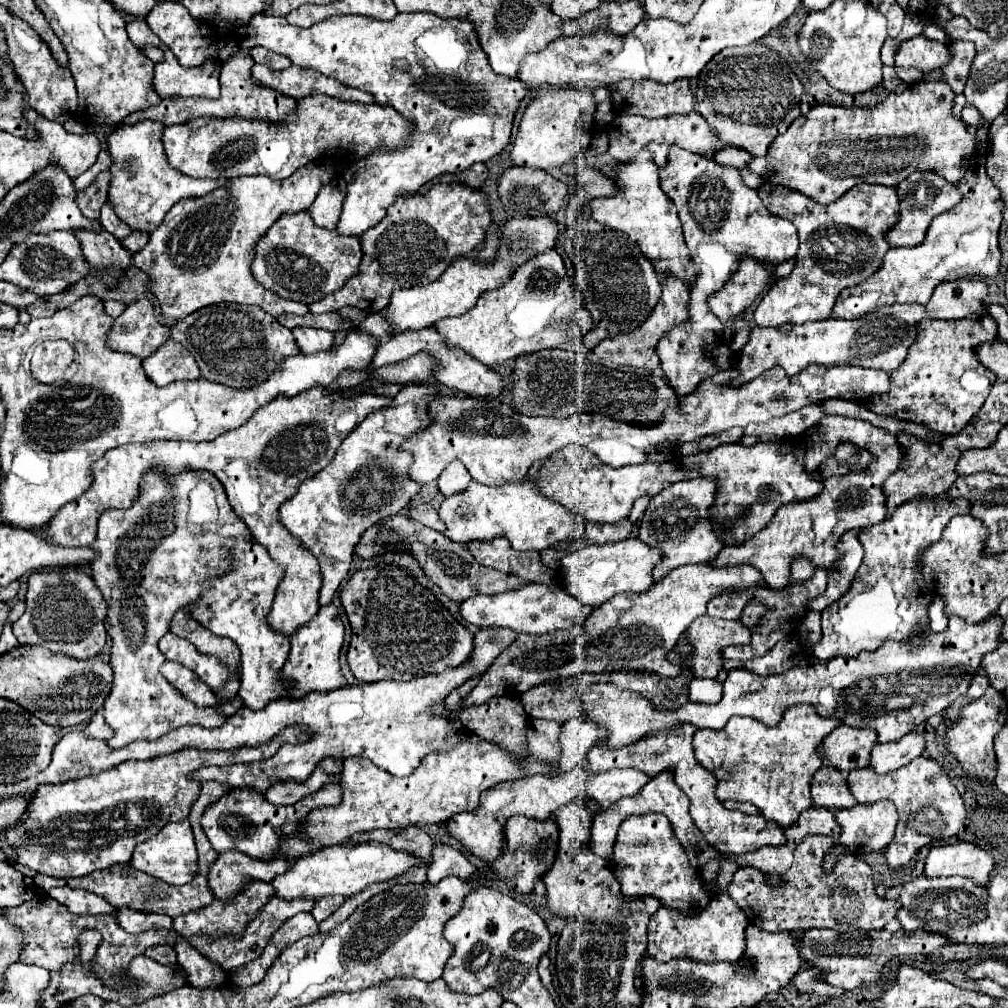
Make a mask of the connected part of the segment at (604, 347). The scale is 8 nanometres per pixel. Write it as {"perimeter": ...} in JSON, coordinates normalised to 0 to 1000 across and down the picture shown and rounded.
{"perimeter":[[[659,279],[657,281],[655,303],[651,303],[651,309],[647,309],[647,314],[643,314],[643,318],[635,326],[631,326],[627,330],[613,330],[613,332],[601,334],[589,346],[589,350],[593,354],[599,354],[599,356],[607,358],[609,362],[631,364],[631,366],[639,366],[639,368],[653,366],[655,364],[655,356],[651,352],[651,342],[653,342],[655,334],[659,334],[665,326],[675,324],[675,322],[681,320],[681,316],[683,316],[683,301],[685,301],[683,283],[675,283],[675,279]]]}

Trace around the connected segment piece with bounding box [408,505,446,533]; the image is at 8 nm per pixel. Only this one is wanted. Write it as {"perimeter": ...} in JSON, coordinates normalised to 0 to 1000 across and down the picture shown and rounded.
{"perimeter":[[[413,501],[413,503],[407,505],[405,513],[411,515],[411,517],[417,517],[423,523],[429,523],[429,525],[433,525],[437,529],[440,529],[440,525],[442,525],[442,521],[435,513],[435,507],[429,501]]]}

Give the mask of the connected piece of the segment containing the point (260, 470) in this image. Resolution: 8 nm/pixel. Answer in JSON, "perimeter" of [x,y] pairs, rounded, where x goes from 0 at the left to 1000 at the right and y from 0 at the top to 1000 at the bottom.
{"perimeter":[[[313,384],[294,394],[274,394],[256,406],[240,424],[224,428],[212,438],[153,438],[147,441],[119,441],[93,459],[91,483],[71,499],[65,499],[50,517],[50,535],[62,543],[91,541],[99,511],[107,505],[127,505],[139,489],[141,471],[151,463],[163,463],[169,471],[175,471],[179,465],[204,465],[220,477],[232,509],[240,513],[250,527],[250,533],[282,563],[282,574],[274,584],[266,616],[276,628],[290,630],[315,608],[319,570],[315,555],[278,519],[276,505],[282,497],[296,489],[302,475],[312,473],[331,455],[335,441],[363,416],[363,412],[385,404],[387,398],[387,394],[371,390],[353,390],[353,394],[345,394],[341,388],[335,392],[335,388]]]}

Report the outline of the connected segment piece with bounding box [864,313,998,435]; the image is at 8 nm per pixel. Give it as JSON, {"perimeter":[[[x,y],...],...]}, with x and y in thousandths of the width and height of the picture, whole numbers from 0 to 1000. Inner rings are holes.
{"perimeter":[[[970,311],[956,316],[917,316],[913,334],[909,334],[897,360],[883,372],[879,398],[857,398],[861,406],[887,416],[917,422],[929,430],[952,430],[974,406],[988,372],[968,354],[968,344],[990,336],[990,320],[982,311]]]}

